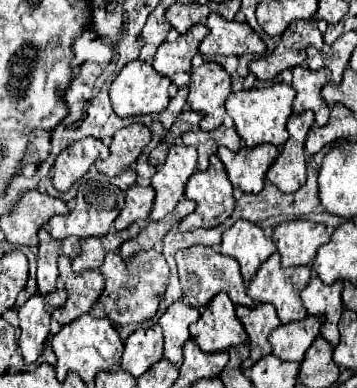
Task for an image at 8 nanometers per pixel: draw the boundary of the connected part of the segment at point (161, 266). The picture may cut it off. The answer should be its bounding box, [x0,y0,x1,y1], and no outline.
[91,249,169,325]

